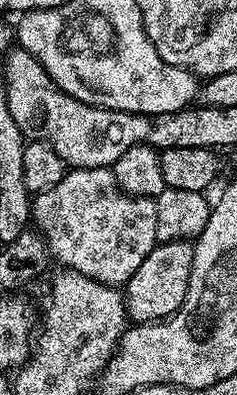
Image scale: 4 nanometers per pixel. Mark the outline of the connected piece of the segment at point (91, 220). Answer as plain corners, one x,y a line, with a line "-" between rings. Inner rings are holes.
74,168
65,171
62,182
58,182
58,186
54,186
45,192
35,193
34,199
31,201
31,223
35,225
44,241
48,243
48,254
53,261
56,260
69,272
77,272
86,278
94,278
103,284
111,284
113,286
123,286
134,274
134,270
138,270
138,266
142,266
142,262
146,258
146,254
150,254
150,250
155,248
158,241
156,239
156,202
151,196
131,196
126,194
118,186
118,182
114,178
111,168

